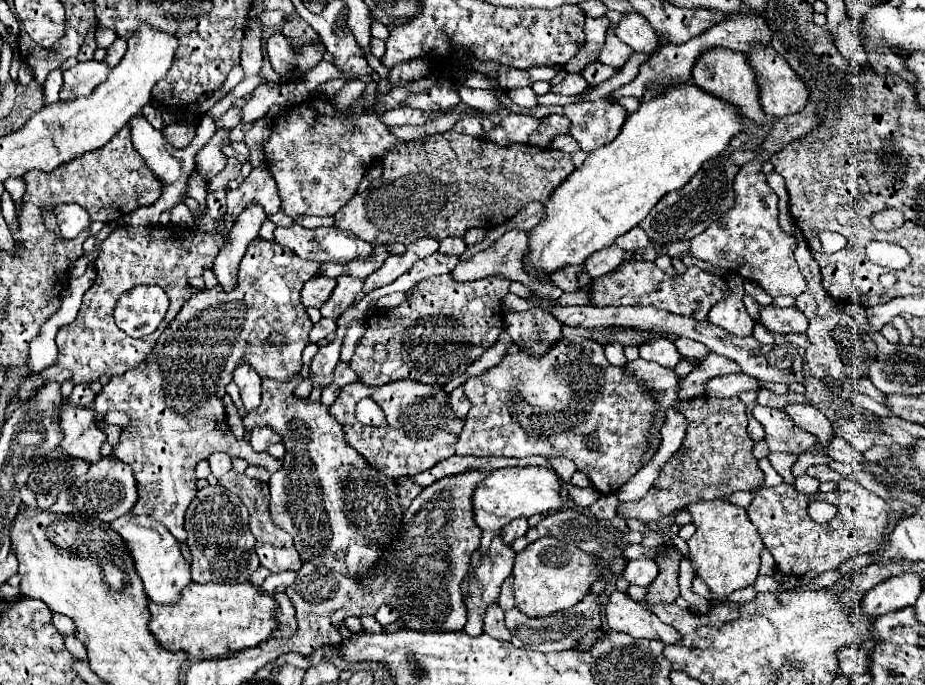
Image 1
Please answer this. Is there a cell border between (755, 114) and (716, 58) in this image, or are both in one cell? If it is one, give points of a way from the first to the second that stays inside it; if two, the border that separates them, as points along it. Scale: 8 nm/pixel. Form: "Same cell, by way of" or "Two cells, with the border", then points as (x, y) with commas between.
Same cell, by way of (737, 85)

